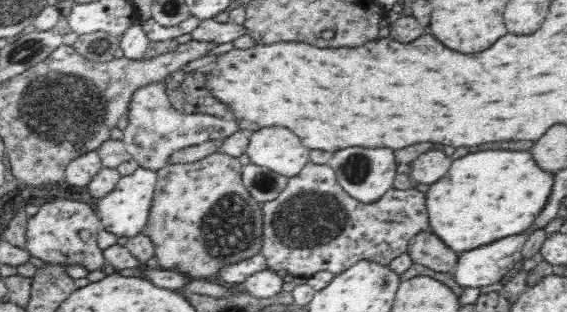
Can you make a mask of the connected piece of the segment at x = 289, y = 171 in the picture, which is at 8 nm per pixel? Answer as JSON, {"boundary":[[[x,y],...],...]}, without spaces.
{"boundary":[[[264,127],[248,133],[249,141],[247,155],[250,157],[250,163],[267,167],[279,175],[288,178],[295,177],[309,162],[308,149],[299,141],[295,133],[289,129],[281,127]]]}

